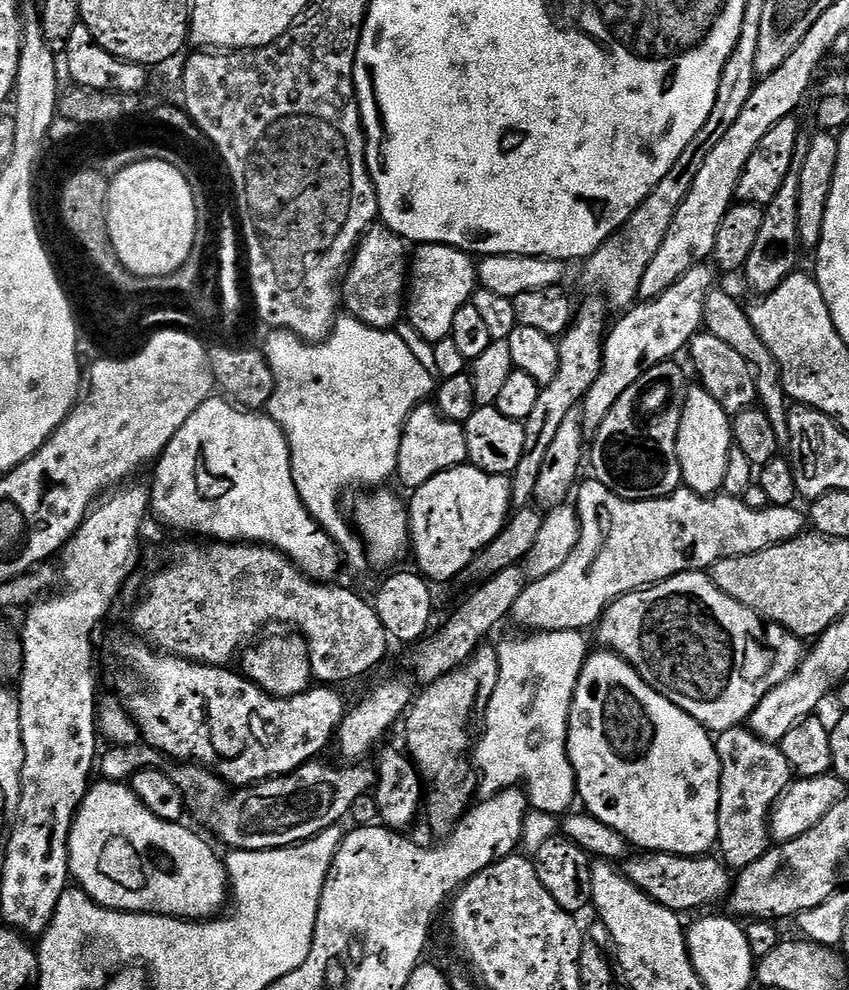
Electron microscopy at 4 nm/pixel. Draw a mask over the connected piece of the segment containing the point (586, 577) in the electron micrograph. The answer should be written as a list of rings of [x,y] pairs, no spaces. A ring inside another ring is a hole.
[[[594,478],[586,480],[574,492],[574,507],[580,515],[578,546],[574,546],[570,558],[566,558],[566,562],[562,562],[554,574],[525,583],[521,596],[513,606],[511,619],[516,619],[524,627],[521,629],[529,633],[591,629],[599,624],[600,615],[619,596],[637,592],[639,588],[649,588],[651,584],[662,582],[679,572],[704,572],[727,556],[745,556],[775,544],[785,544],[795,536],[803,536],[806,531],[805,513],[803,516],[796,506],[751,508],[744,504],[743,499],[735,496],[700,496],[683,486],[671,496],[657,500],[624,500],[602,486],[602,482]]]

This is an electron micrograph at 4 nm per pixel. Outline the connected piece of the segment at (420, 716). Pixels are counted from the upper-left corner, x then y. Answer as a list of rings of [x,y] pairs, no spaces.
[[[482,643],[475,655],[467,662],[461,663],[456,671],[438,678],[433,684],[421,687],[415,693],[412,706],[402,724],[404,736],[408,739],[407,755],[415,764],[417,773],[423,779],[424,776],[428,779],[428,824],[433,832],[440,836],[438,838],[447,837],[452,832],[473,803],[472,795],[477,795],[478,792],[475,779],[460,779],[473,775],[474,772],[474,764],[469,756],[470,740],[468,744],[467,732],[472,711],[479,700],[480,703],[487,701],[496,686],[498,648],[495,643],[490,643]]]

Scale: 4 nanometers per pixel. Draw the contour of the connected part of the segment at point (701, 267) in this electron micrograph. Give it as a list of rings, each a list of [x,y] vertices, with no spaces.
[[[702,263],[686,270],[686,274],[682,274],[682,278],[678,278],[678,282],[674,282],[666,294],[637,303],[621,315],[624,317],[617,324],[615,321],[607,329],[602,370],[598,378],[594,378],[594,386],[590,386],[582,401],[585,437],[596,435],[602,422],[606,422],[606,414],[614,410],[614,402],[618,402],[618,398],[626,394],[626,390],[630,390],[630,386],[638,382],[646,370],[671,361],[683,348],[685,351],[691,345],[693,336],[701,331],[708,297],[713,291],[712,283],[717,276],[708,267],[707,263]]]

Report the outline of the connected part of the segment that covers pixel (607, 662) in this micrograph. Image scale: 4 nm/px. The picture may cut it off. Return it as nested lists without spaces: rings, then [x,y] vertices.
[[[607,650],[599,651],[593,651],[582,666],[578,686],[574,690],[572,709],[568,715],[568,757],[574,766],[579,803],[591,816],[606,822],[606,826],[618,830],[618,834],[622,834],[627,838],[629,845],[637,849],[645,852],[669,852],[675,856],[702,856],[711,853],[718,844],[718,802],[720,801],[720,763],[715,739],[707,728],[703,728],[694,717],[686,714],[686,710],[674,706],[670,698],[658,694],[658,690],[650,687],[621,656]]]

